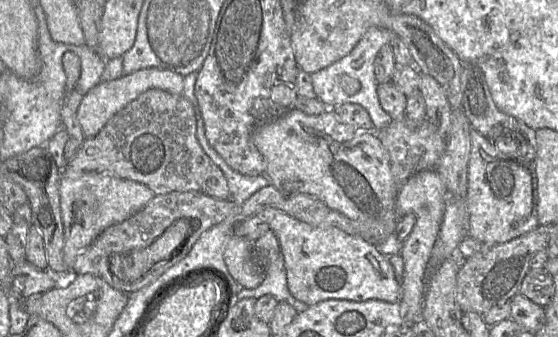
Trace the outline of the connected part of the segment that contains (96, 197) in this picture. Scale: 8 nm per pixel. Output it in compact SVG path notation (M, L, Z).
M61 171L60 209L64 230L63 261L72 270L76 257L109 226L122 222L144 208L155 193L146 185L94 171Z

